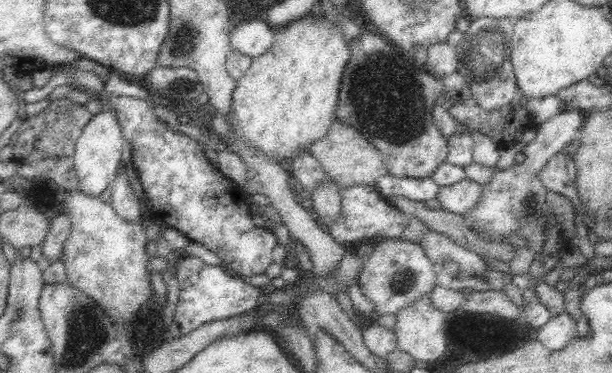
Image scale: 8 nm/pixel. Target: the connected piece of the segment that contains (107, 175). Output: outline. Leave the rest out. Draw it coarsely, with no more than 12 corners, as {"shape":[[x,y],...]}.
{"shape":[[115,110],[86,122],[73,161],[80,192],[99,196],[122,170]]}

